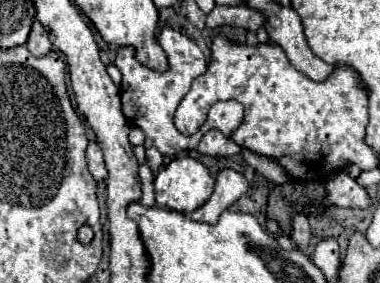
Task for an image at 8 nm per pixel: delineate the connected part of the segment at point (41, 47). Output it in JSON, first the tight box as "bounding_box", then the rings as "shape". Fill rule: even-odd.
{"bounding_box":[26,20,52,58],"shape":[[[38,20],[32,24],[32,30],[30,30],[30,36],[28,36],[26,46],[28,46],[30,54],[36,56],[36,58],[46,56],[46,54],[52,50],[52,44],[50,44],[50,40],[48,40],[48,34],[46,34],[44,26],[42,26]]]}

